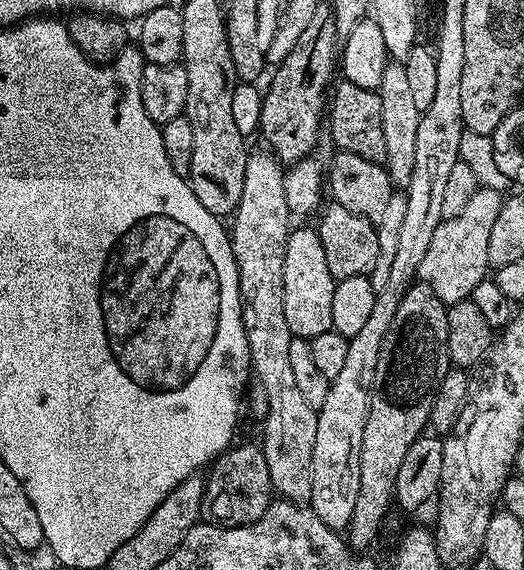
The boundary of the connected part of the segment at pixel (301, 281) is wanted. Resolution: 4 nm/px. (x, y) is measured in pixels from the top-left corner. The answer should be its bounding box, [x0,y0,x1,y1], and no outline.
[285,226,336,339]

